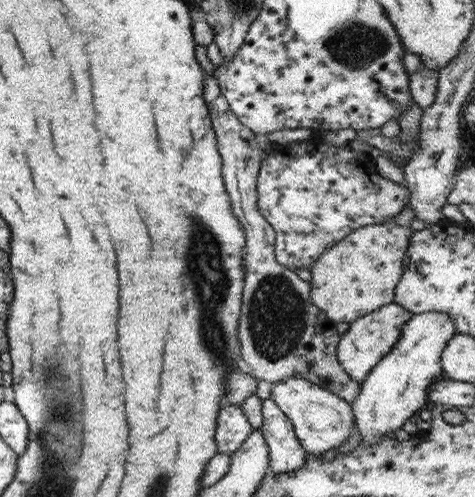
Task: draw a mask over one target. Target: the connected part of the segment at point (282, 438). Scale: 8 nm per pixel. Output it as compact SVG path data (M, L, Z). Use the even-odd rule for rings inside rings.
M268 397L261 403L262 425L260 426L265 445L269 451L268 473L292 473L299 470L307 460L289 419L283 414L273 399Z

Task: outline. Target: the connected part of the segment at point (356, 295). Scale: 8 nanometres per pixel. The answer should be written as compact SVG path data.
M389 216L384 224L363 226L353 230L340 242L327 248L317 258L314 265L308 268L311 275L311 279L308 281L311 303L322 310L332 324L350 323L363 314L377 310L380 306L394 303L394 289L397 281L401 278L402 261L408 248L408 239L413 231L409 230L409 226L398 226L393 220L395 220L395 216Z

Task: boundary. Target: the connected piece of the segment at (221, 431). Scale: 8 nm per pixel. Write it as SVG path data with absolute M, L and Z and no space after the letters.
M239 405L220 406L214 436L217 453L235 452L251 431L251 425Z

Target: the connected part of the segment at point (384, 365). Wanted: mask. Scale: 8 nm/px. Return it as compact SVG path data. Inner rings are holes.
M441 312L412 314L401 326L401 336L393 348L373 366L361 382L357 396L350 402L360 442L372 447L377 438L393 436L403 423L416 419L421 406L425 404L427 388L443 377L441 351L454 334L455 326L449 320L449 314Z

